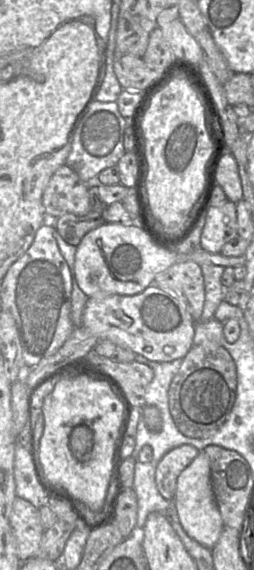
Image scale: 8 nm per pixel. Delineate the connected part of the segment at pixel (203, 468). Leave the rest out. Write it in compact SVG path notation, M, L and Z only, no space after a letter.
M200 452L180 473L171 502L184 531L199 544L211 550L219 540L224 524L214 498L210 462L205 454Z

